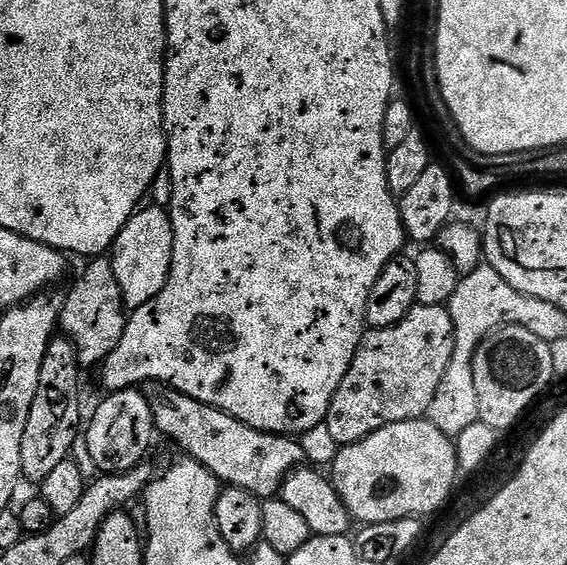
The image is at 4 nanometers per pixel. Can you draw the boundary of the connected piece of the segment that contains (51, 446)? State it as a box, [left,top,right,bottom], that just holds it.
[21,337,79,485]

